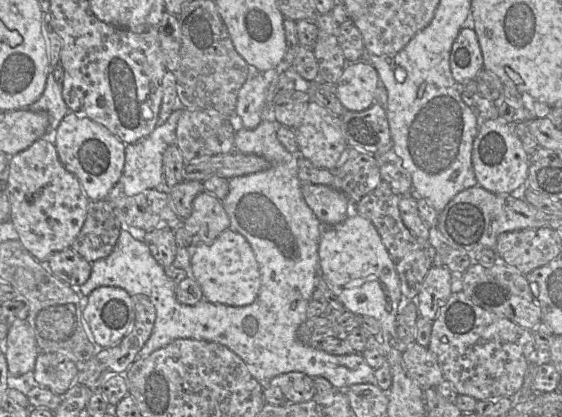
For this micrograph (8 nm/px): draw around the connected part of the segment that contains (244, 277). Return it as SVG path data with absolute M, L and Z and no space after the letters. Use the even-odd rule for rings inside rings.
M227 229L209 243L189 246L190 275L202 289L203 300L229 306L246 306L254 302L260 289L260 271L254 252L240 233Z

